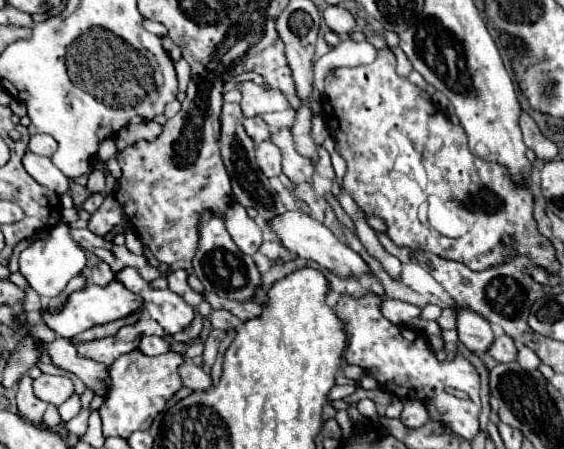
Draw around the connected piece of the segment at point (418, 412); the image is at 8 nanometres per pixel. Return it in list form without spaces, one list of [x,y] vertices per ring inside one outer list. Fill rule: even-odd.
[[[416,399],[406,401],[404,411],[402,411],[402,415],[400,415],[400,421],[402,421],[406,427],[410,427],[410,429],[422,427],[422,425],[428,421],[428,411],[426,411],[424,403],[420,403],[420,401],[416,401]]]

